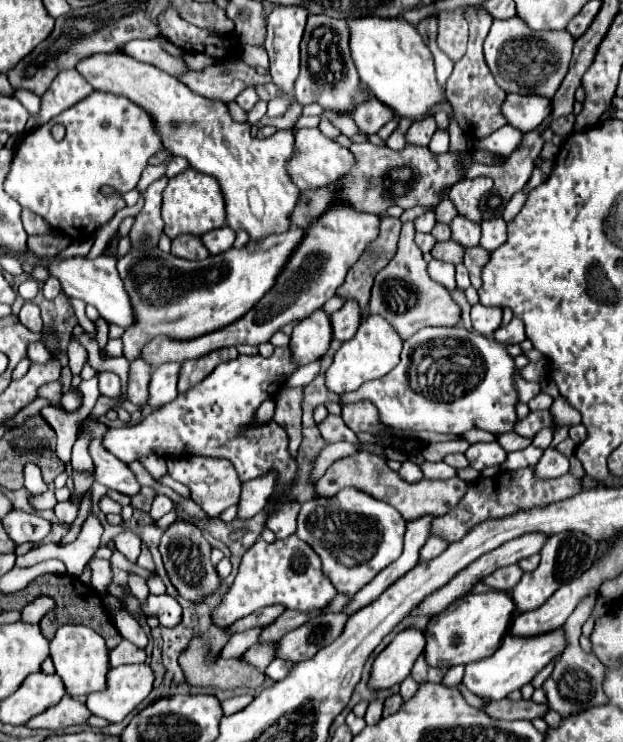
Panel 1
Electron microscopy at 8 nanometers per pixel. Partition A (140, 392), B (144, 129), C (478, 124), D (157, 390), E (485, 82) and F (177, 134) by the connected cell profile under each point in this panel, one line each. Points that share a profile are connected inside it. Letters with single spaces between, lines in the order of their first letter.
A
B
C E
D
F

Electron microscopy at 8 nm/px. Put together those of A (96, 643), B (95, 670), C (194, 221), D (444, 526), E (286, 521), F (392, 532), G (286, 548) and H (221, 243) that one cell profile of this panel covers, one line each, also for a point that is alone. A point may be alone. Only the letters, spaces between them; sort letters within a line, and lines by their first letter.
A B
C
D
E
F
G
H

